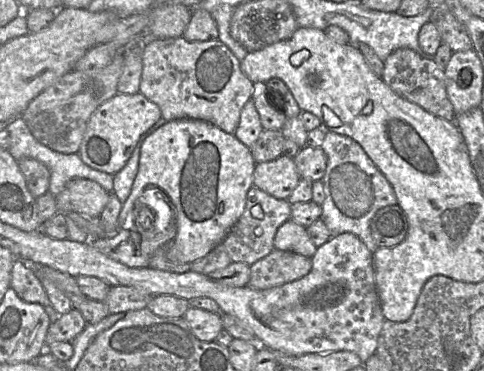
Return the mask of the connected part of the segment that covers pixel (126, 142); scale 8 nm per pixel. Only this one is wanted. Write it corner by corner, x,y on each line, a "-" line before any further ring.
140,92
118,93
91,115
78,154
83,162
93,169
115,175
130,159
141,135
161,117
159,106

